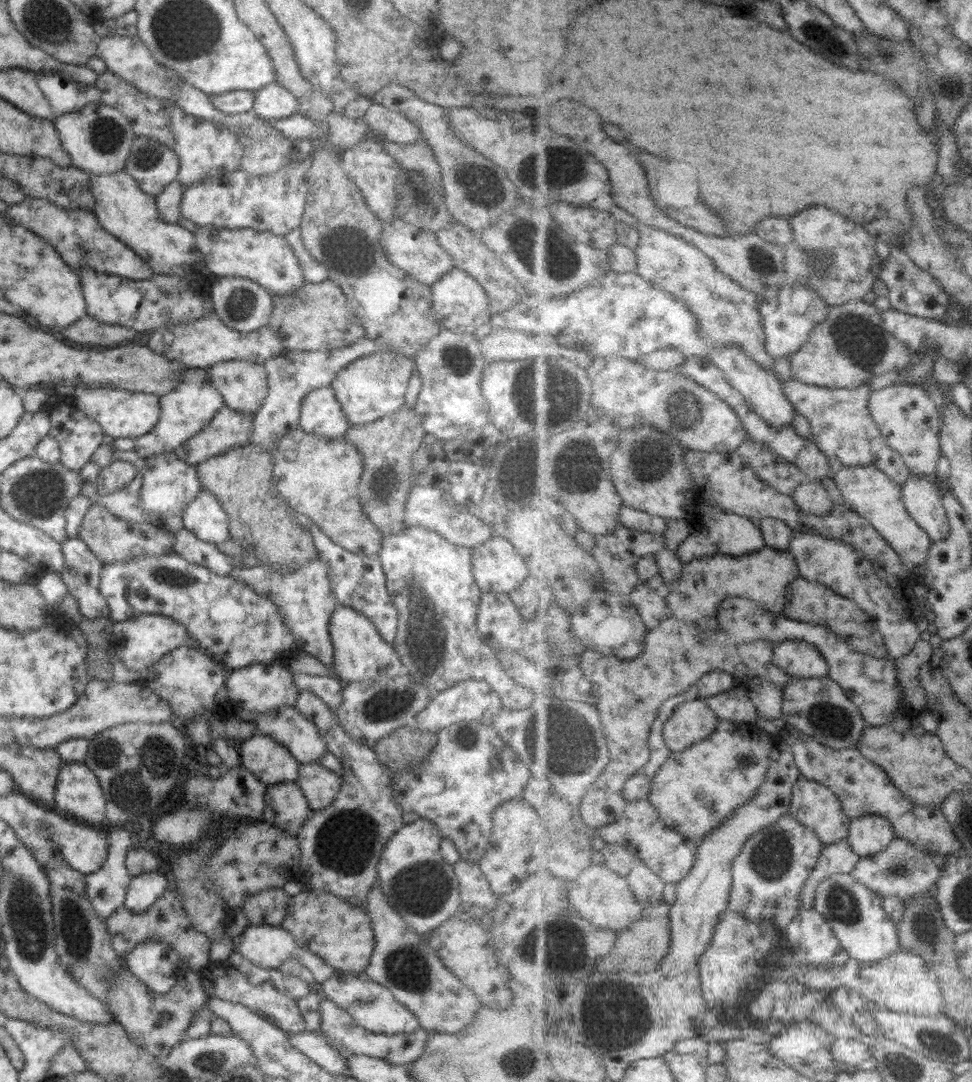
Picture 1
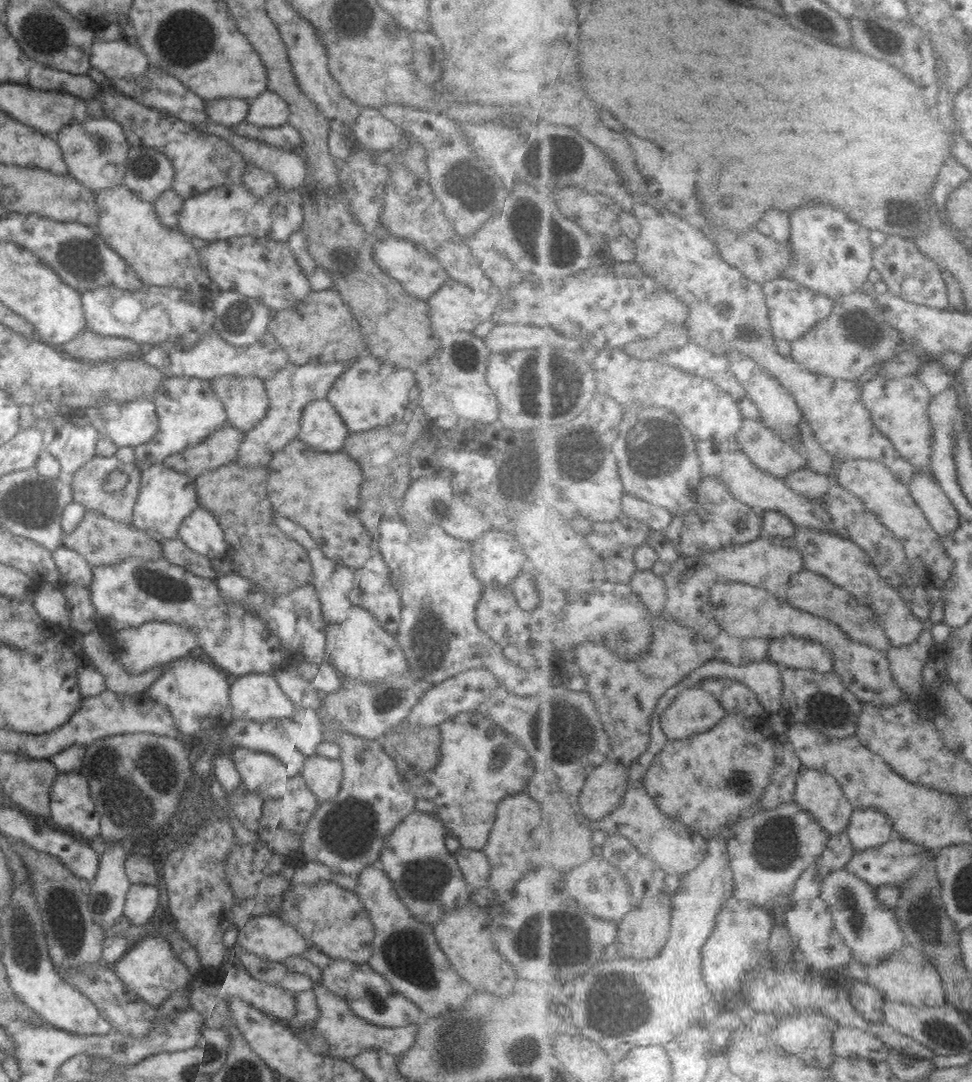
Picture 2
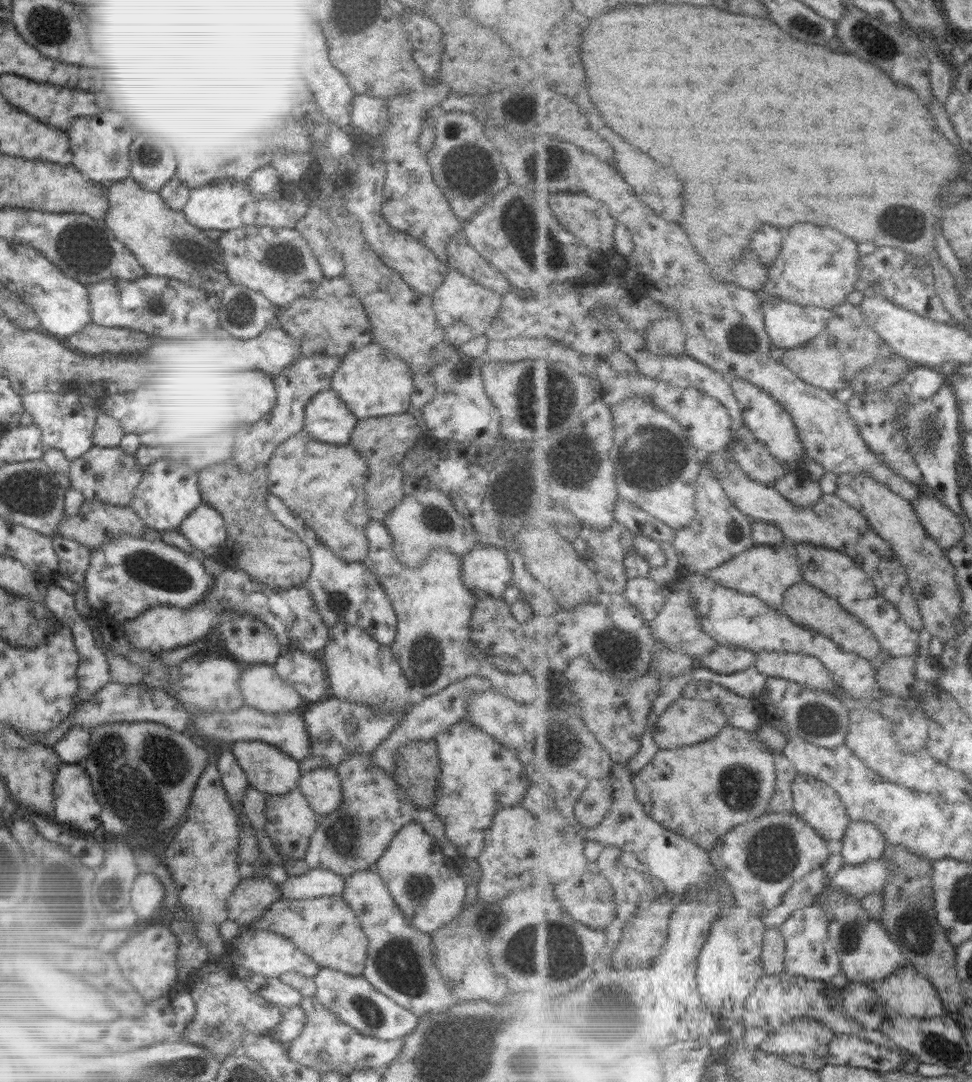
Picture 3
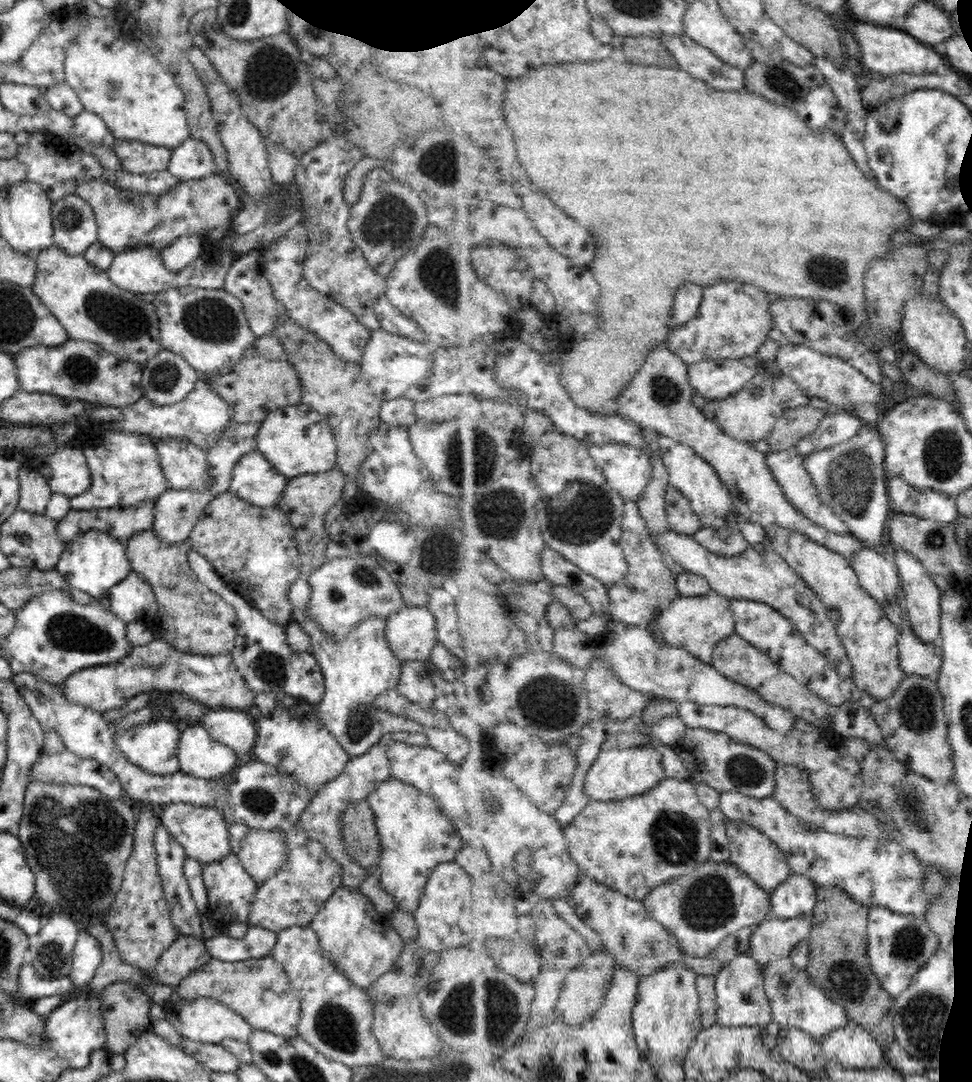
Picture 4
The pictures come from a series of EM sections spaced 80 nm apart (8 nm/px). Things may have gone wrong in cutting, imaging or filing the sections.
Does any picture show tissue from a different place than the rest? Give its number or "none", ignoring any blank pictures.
none

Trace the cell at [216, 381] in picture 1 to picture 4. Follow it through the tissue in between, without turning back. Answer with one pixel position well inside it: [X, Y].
[185, 467]

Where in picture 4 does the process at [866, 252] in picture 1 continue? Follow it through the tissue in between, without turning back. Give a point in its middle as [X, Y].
[736, 319]

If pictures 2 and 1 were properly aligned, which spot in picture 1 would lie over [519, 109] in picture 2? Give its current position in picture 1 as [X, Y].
[523, 99]

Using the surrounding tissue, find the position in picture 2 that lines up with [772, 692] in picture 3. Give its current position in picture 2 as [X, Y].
[776, 682]

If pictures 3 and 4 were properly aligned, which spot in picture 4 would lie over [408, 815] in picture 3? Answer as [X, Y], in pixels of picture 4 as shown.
[343, 874]

